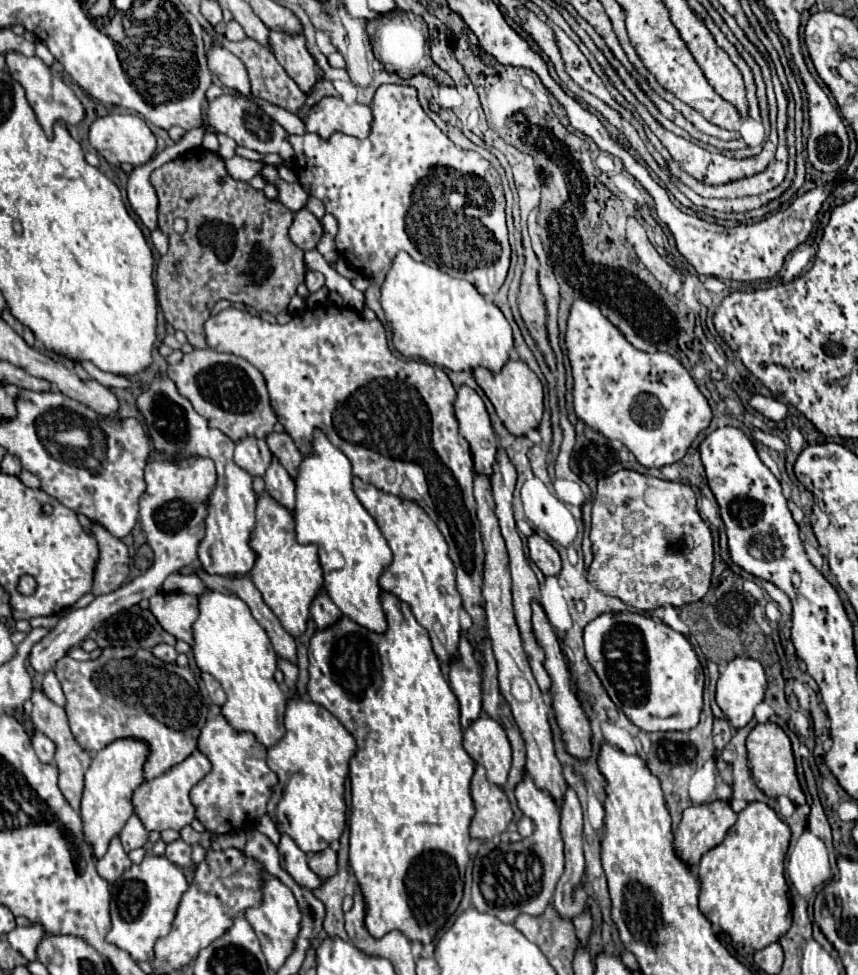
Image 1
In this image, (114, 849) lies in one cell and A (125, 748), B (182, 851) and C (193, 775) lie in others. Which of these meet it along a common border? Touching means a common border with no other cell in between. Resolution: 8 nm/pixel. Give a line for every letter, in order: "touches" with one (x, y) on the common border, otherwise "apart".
A: touches (107, 847)
B: apart
C: apart

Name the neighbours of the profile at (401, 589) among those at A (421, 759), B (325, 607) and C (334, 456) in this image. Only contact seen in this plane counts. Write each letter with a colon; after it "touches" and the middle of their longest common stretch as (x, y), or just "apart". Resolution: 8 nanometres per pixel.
A: touches (420, 625)
B: apart
C: touches (378, 529)

